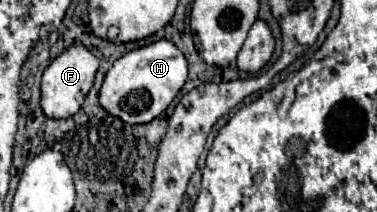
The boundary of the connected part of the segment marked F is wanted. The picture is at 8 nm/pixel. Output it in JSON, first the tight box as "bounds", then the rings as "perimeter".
{"bounds":[40,44,100,118],"perimeter":[[[82,44],[70,46],[60,56],[56,56],[52,60],[52,64],[42,74],[40,106],[42,106],[44,116],[46,118],[68,118],[68,116],[74,116],[80,110],[88,90],[94,84],[94,76],[96,76],[98,64],[100,64],[98,58]]]}

